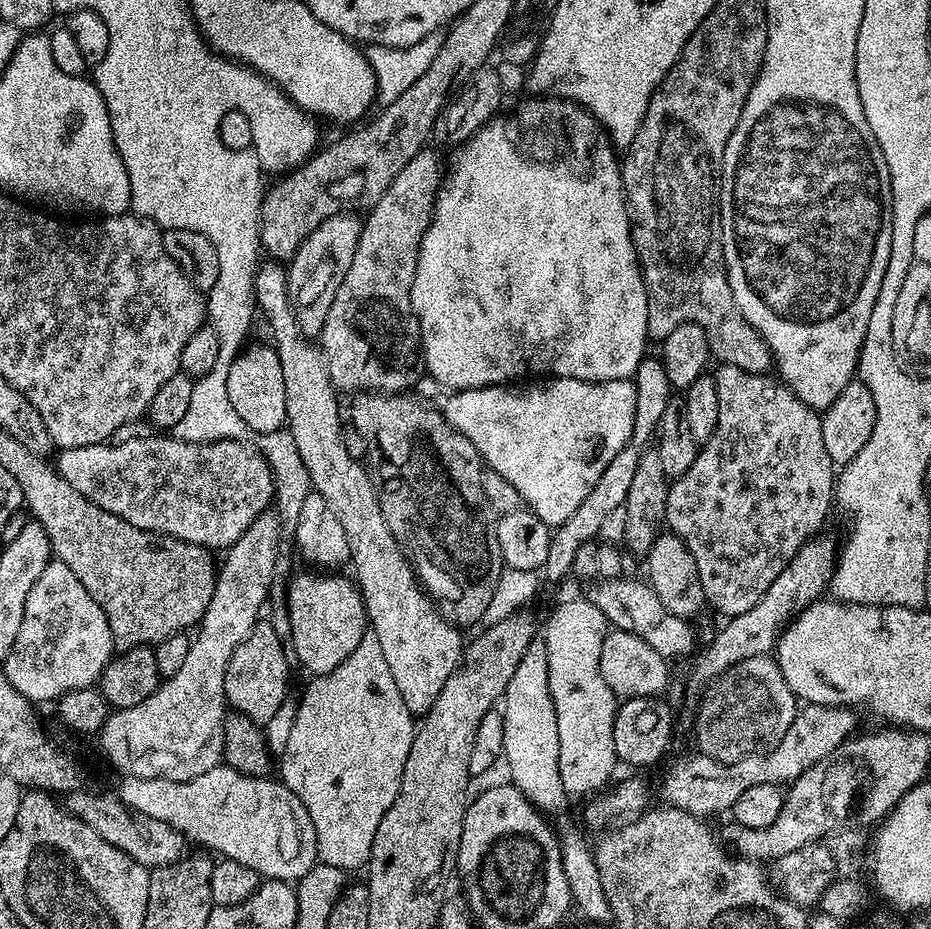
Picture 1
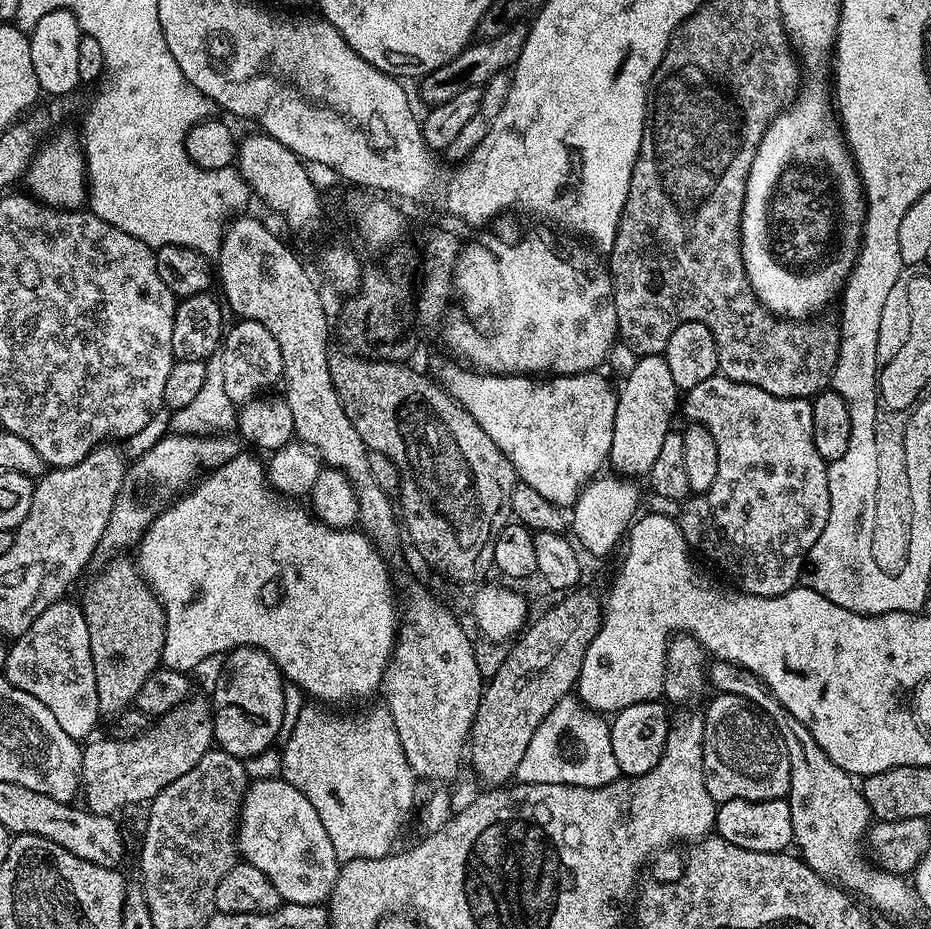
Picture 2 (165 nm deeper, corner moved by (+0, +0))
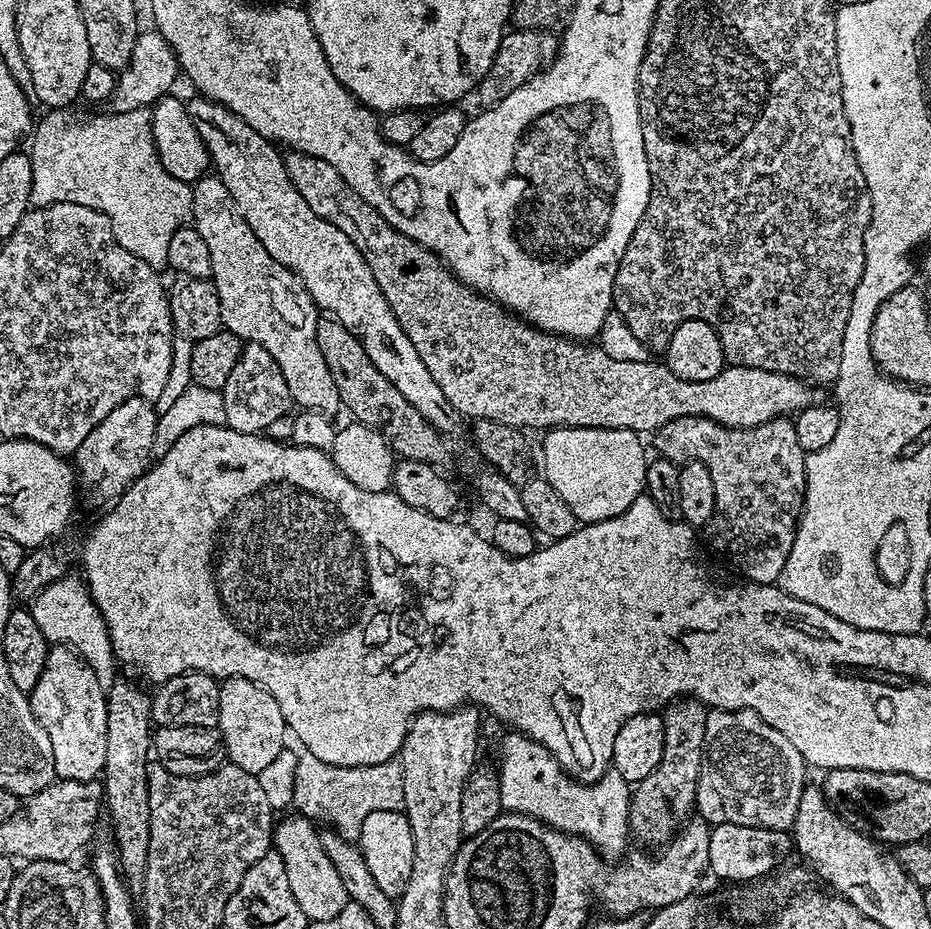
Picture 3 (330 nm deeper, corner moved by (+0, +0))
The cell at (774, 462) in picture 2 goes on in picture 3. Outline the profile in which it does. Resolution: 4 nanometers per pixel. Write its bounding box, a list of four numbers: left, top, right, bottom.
[650,416,806,584]

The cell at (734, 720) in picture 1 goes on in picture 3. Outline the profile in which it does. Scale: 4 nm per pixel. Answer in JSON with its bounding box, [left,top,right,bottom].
[695,710,806,832]

